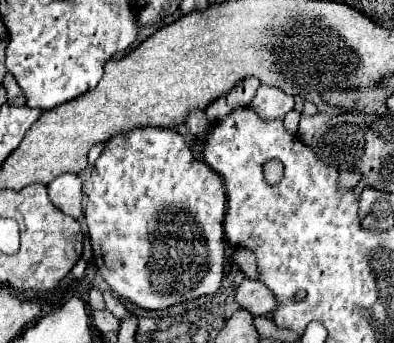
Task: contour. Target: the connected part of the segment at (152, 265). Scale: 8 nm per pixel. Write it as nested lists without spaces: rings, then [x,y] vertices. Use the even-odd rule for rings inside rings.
[[[145,127],[113,137],[91,171],[85,195],[93,259],[115,297],[157,311],[217,293],[225,267],[225,183],[221,175],[193,157],[183,135],[171,129]]]

